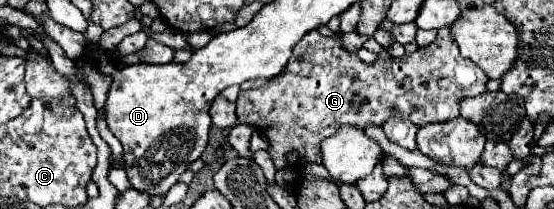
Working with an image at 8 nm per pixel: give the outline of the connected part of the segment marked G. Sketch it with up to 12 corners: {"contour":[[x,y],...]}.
{"contour":[[450,29],[364,63],[308,33],[286,73],[240,91],[236,115],[322,163],[344,123],[418,127],[460,115],[488,75]]}

